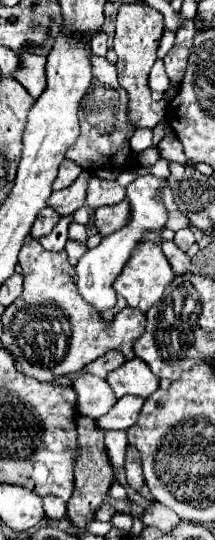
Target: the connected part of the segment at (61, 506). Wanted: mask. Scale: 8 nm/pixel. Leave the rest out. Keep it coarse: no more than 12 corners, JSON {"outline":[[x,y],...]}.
{"outline":[[45,496],[45,516],[59,520],[65,516],[65,502]]}

